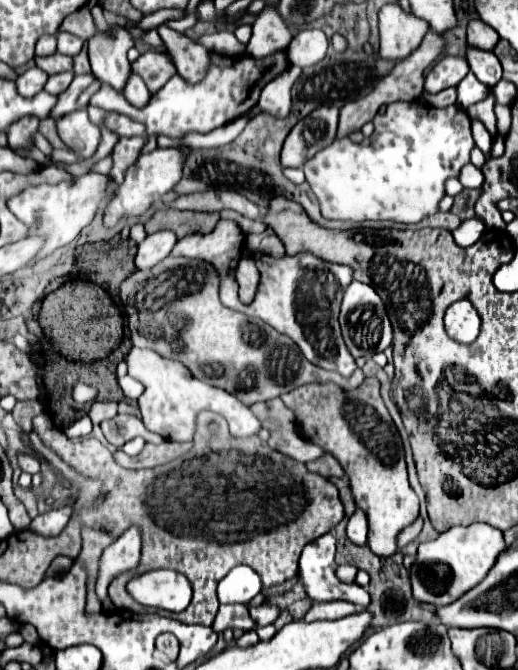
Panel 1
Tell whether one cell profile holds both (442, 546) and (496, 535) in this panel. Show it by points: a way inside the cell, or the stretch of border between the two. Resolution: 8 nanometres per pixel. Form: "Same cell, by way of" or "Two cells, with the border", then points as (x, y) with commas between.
Same cell, by way of (469, 548)

